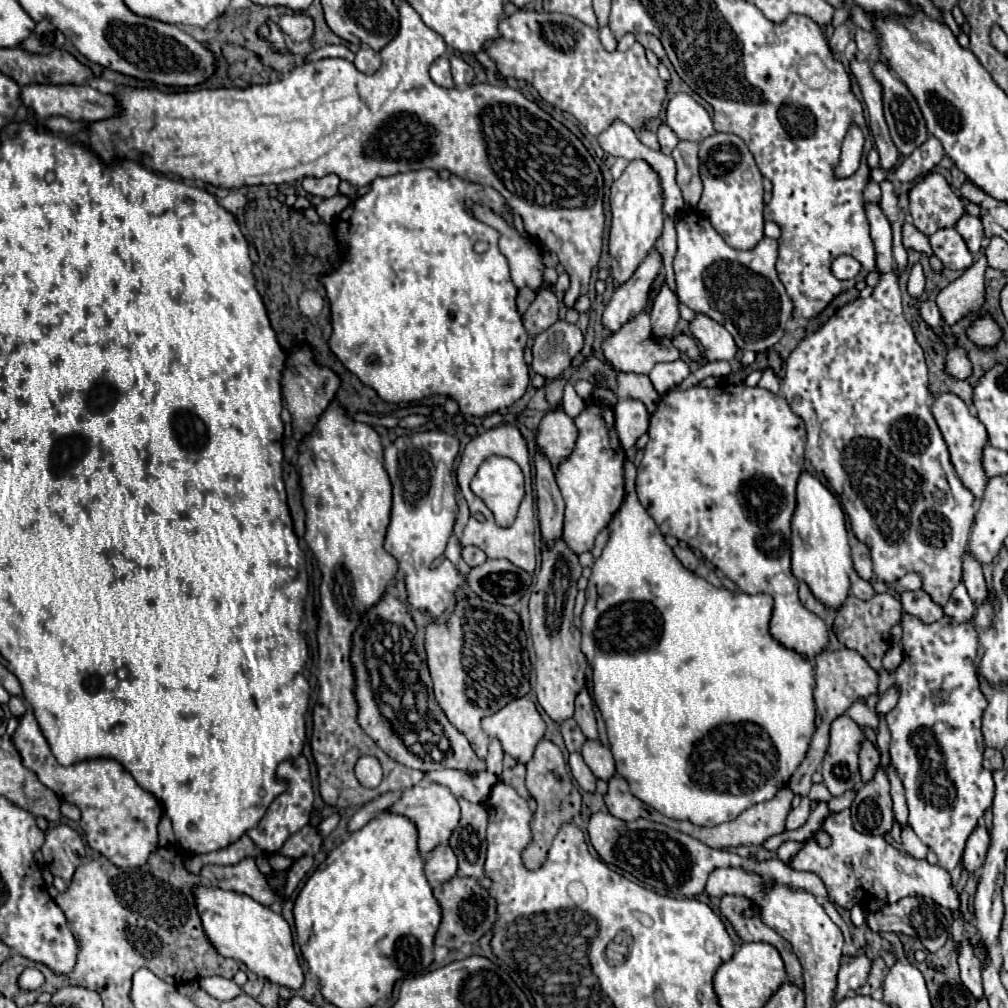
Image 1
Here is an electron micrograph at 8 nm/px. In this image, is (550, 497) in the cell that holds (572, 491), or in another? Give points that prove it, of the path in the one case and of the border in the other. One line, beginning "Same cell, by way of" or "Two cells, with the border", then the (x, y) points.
Two cells, with the border (555, 471), (556, 482), (558, 483), (560, 492), (562, 493), (565, 502), (563, 539)

